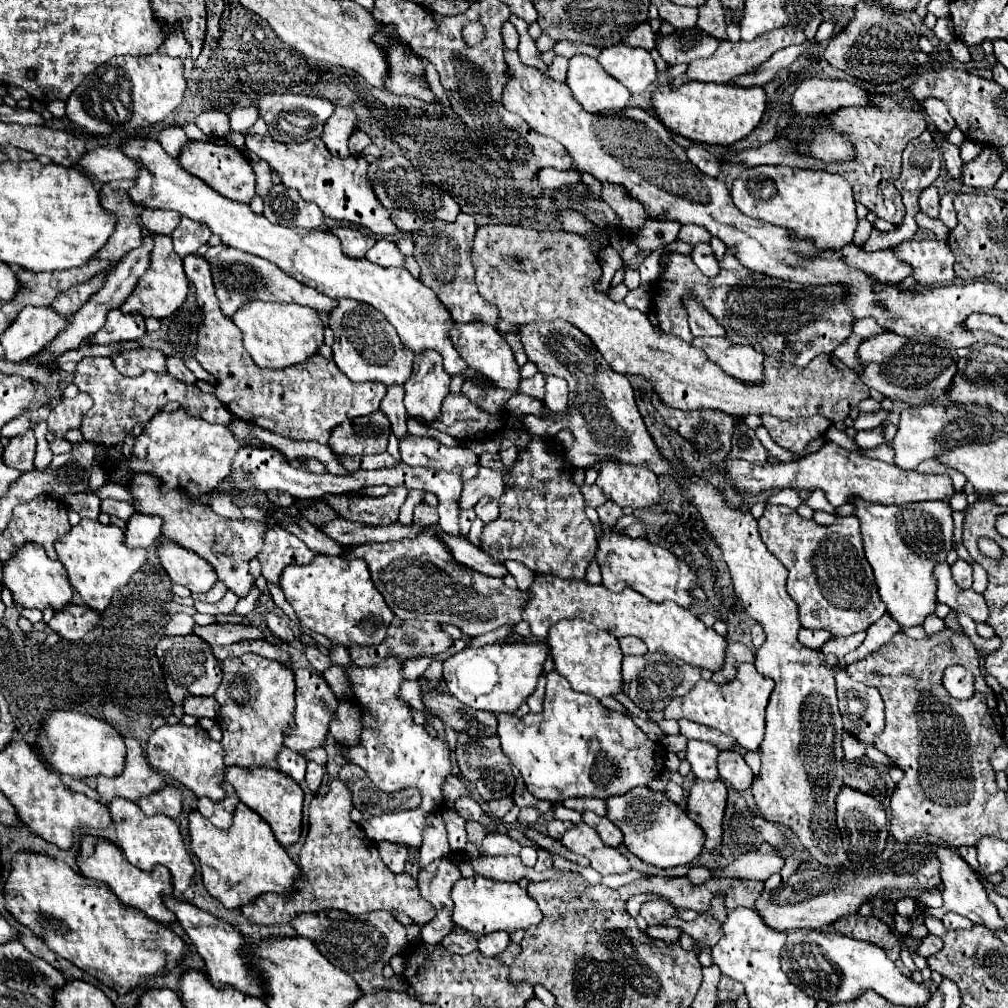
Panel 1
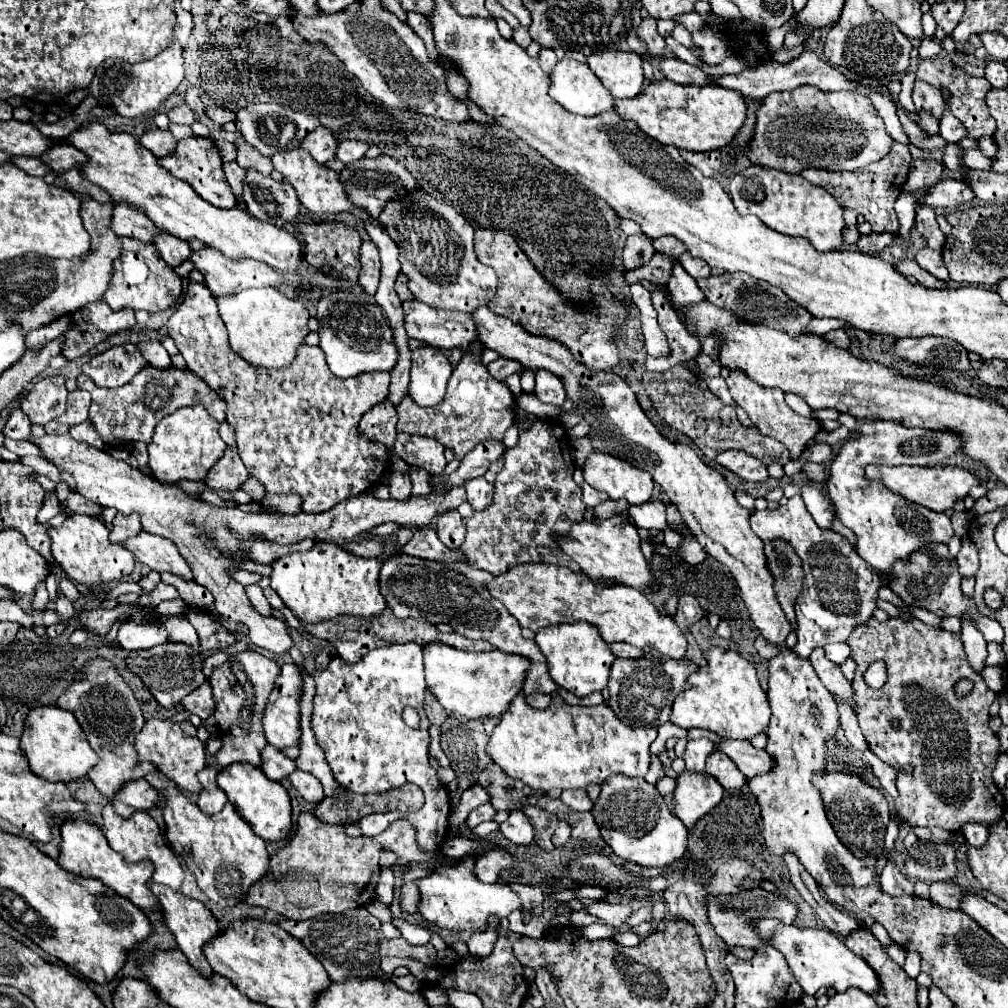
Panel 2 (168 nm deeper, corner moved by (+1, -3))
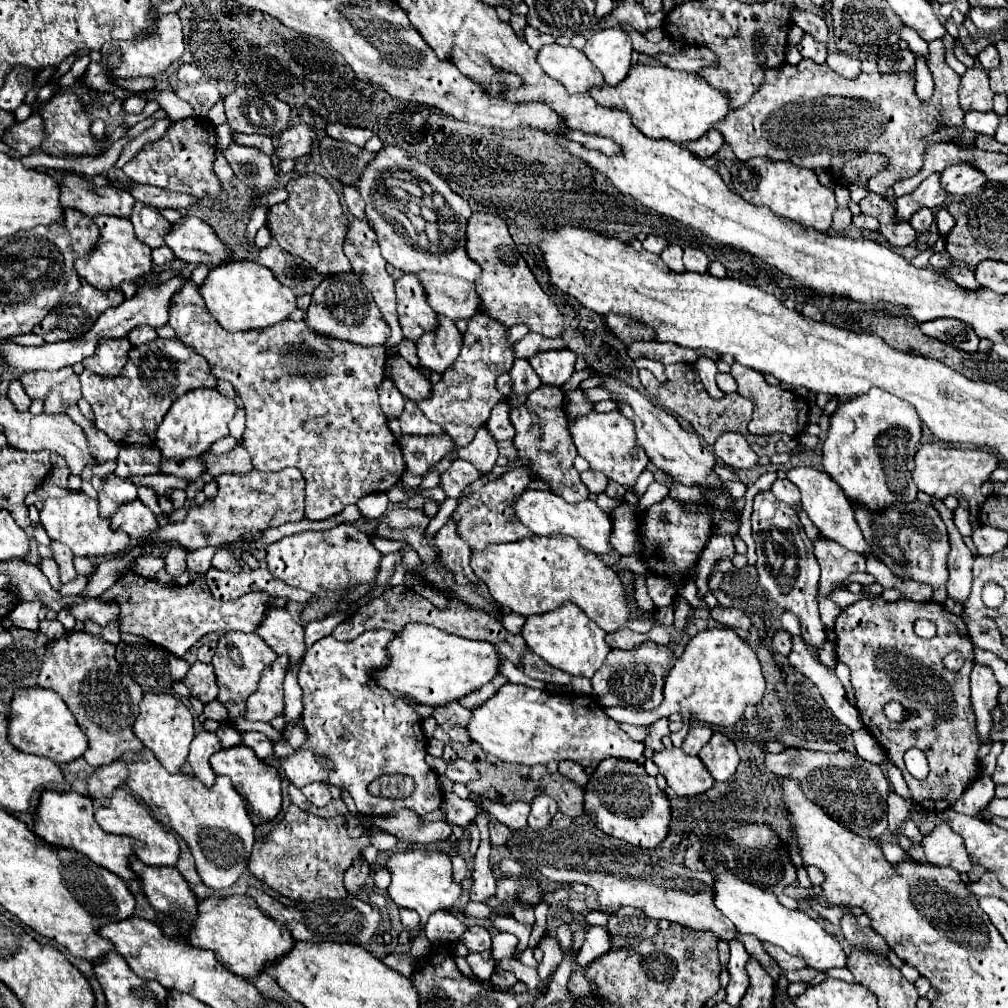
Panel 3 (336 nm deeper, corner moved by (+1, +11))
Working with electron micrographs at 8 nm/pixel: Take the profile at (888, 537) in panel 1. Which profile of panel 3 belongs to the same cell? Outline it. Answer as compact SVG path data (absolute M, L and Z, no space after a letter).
M870 390L864 396L854 396L838 406L838 410L830 418L830 430L828 438L822 448L822 466L824 472L840 484L844 494L848 496L850 504L858 508L860 504L866 506L874 514L882 514L894 504L900 502L912 502L916 500L916 484L912 482L912 458L916 454L916 446L922 438L922 420L918 418L916 410L896 396L882 392L882 390Z

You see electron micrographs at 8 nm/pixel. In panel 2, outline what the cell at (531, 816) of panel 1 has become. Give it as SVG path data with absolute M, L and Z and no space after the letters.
M520 810L510 812L508 820L500 824L500 832L506 840L510 840L514 844L530 844L534 840L534 828L528 822L526 814Z

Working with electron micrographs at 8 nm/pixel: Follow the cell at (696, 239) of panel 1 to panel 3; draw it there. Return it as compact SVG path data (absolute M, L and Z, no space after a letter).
M650 234L650 236L642 242L644 250L654 252L654 254L660 254L668 244L670 244L670 240L666 240L666 238L662 238L662 236L656 236L656 234Z

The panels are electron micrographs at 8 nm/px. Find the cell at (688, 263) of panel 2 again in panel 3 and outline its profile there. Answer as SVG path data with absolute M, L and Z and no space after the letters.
M684 246L684 266L686 266L686 270L706 272L708 264L710 264L710 258L706 256L706 252L702 252L700 248L694 248L694 246Z

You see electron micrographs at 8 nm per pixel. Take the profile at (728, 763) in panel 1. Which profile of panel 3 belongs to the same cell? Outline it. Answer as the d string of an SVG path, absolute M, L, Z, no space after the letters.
M714 734L698 756L704 762L704 766L710 770L712 778L718 782L726 782L740 764L740 756L734 742L722 734Z

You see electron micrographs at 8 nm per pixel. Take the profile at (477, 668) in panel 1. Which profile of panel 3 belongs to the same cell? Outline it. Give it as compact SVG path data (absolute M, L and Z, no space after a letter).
M408 624L392 640L392 644L388 646L388 654L390 654L390 664L386 668L378 670L374 674L374 680L394 696L410 694L412 698L416 698L416 702L430 704L430 706L444 706L448 702L460 700L460 698L472 694L474 690L482 688L484 684L488 684L500 672L500 652L496 646L492 646L490 642L482 642L482 640L460 638L460 636L448 634L448 632L428 626L428 624Z

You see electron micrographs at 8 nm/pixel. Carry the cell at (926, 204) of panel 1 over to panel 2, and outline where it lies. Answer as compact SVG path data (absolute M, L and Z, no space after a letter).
M928 206L918 208L914 222L916 222L916 224L914 224L916 230L928 240L928 246L930 246L932 250L942 250L946 236L944 236L944 234L940 232L940 228L938 228L936 212L934 212L932 208L928 208Z

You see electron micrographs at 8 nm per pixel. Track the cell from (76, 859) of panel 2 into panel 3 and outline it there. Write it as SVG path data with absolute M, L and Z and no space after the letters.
M44 790L40 798L38 814L36 814L34 832L52 846L72 848L76 852L86 854L90 860L94 860L102 868L108 868L110 872L124 878L126 882L136 880L136 872L130 868L130 858L136 856L134 854L136 842L130 836L114 836L114 834L104 832L94 820L94 804L92 804L92 798L88 796L82 796L76 792Z

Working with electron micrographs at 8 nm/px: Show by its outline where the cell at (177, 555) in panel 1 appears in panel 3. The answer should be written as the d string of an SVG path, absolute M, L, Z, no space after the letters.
M140 500L118 508L118 512L110 518L110 522L112 530L122 530L134 540L150 540L152 532L160 528L154 512Z

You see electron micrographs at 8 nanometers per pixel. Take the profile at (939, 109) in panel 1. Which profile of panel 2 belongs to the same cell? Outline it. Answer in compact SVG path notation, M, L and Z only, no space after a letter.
M920 80L914 82L912 100L916 104L916 110L930 110L936 118L942 116L944 106L946 106L944 98L940 96L940 90L934 88L932 84L926 84L926 82L920 82Z

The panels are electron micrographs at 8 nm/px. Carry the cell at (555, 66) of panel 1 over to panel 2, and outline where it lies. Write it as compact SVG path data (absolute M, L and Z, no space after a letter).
M542 48L540 54L538 54L538 60L540 60L540 66L542 66L542 70L546 74L550 74L552 66L556 66L556 62L558 62L558 58L556 58L556 54L554 54L552 48Z

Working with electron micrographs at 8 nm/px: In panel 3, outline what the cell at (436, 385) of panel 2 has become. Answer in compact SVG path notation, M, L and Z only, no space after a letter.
M440 316L438 330L426 332L418 338L418 358L420 366L430 368L438 374L444 374L444 370L456 360L462 348L462 334L454 326L452 320L446 316Z

